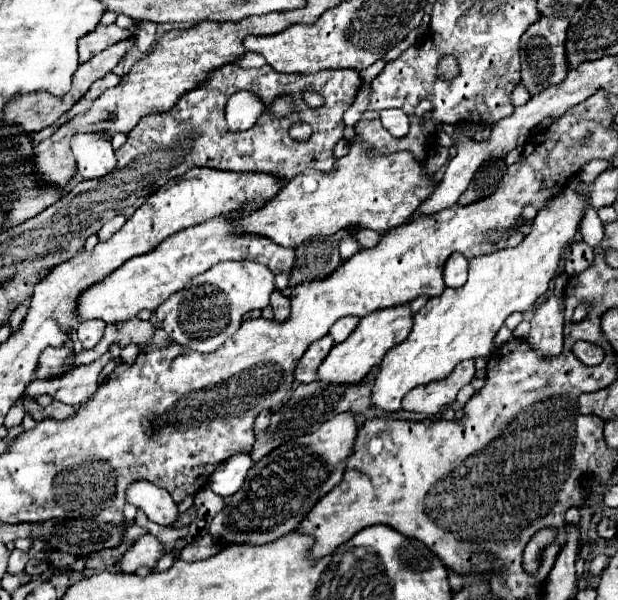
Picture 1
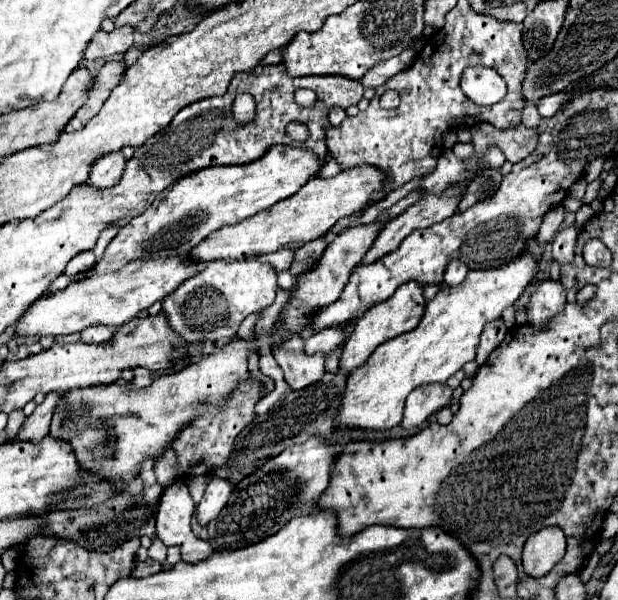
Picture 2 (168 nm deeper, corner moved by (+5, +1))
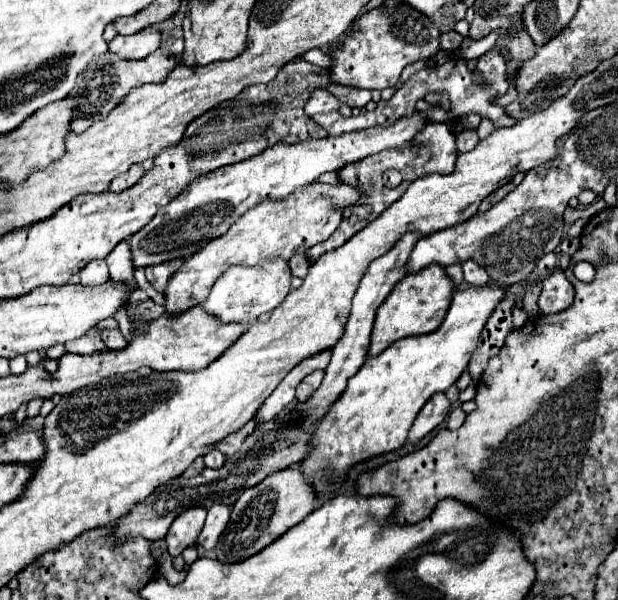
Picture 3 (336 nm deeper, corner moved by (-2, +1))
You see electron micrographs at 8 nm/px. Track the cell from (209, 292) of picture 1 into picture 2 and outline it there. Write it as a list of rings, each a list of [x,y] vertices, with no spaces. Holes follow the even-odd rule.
[[[219,259],[219,261],[207,263],[207,267],[201,273],[185,279],[173,293],[169,293],[163,299],[161,313],[165,315],[167,325],[175,333],[179,333],[187,343],[201,343],[209,339],[209,341],[215,341],[217,345],[223,345],[237,335],[237,329],[247,315],[259,313],[267,305],[273,303],[275,291],[277,291],[277,273],[269,263],[259,263],[255,259],[249,259],[249,261],[221,261]]]

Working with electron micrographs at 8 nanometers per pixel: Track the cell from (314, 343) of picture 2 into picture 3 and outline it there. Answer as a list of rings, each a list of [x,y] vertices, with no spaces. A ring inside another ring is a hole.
[[[330,351],[328,353],[318,353],[316,357],[308,357],[304,359],[300,365],[296,365],[286,377],[284,381],[274,389],[274,393],[264,401],[264,405],[258,409],[258,415],[256,415],[256,425],[262,425],[262,423],[268,423],[272,421],[278,413],[282,413],[292,401],[294,401],[294,389],[296,385],[312,371],[316,369],[326,369],[330,363]]]

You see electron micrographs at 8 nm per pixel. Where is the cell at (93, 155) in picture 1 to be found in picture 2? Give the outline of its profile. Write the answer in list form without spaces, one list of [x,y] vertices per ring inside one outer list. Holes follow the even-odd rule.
[[[105,153],[91,163],[89,185],[111,187],[121,179],[123,169],[125,169],[125,157],[121,153]]]

